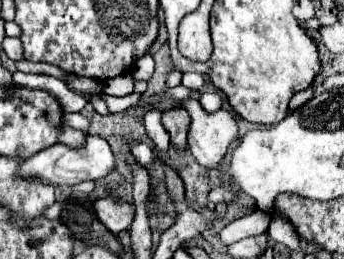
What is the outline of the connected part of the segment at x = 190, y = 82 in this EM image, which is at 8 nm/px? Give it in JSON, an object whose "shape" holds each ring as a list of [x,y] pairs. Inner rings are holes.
{"shape":[[[185,73],[181,85],[185,85],[187,89],[197,91],[197,89],[201,89],[201,85],[203,85],[203,75],[201,75],[201,73]]]}

